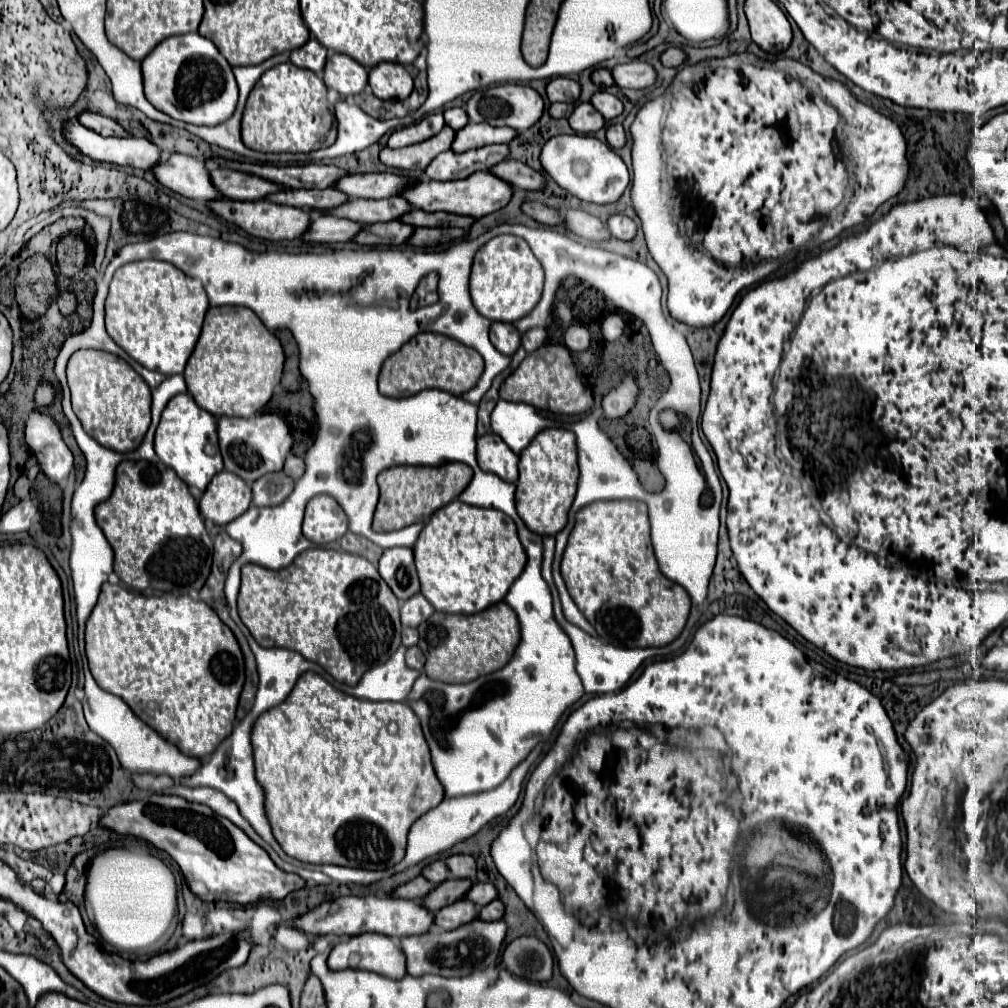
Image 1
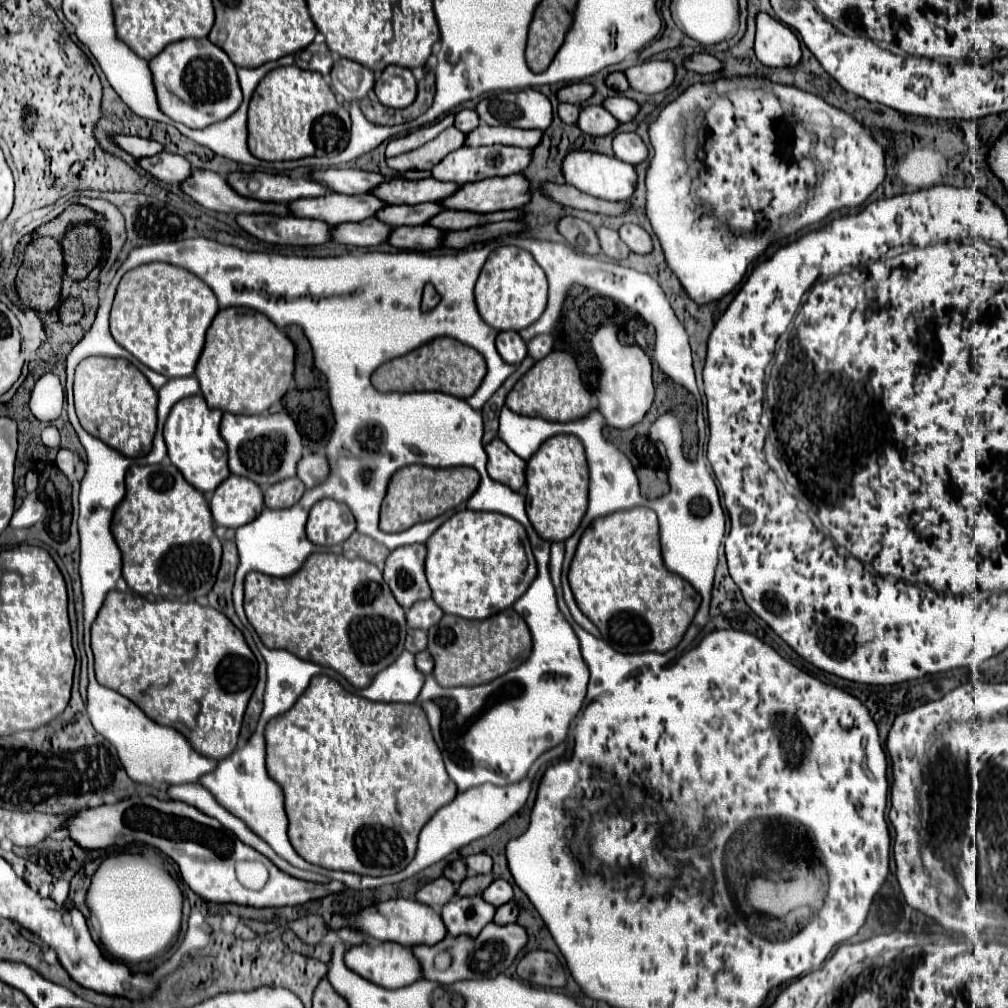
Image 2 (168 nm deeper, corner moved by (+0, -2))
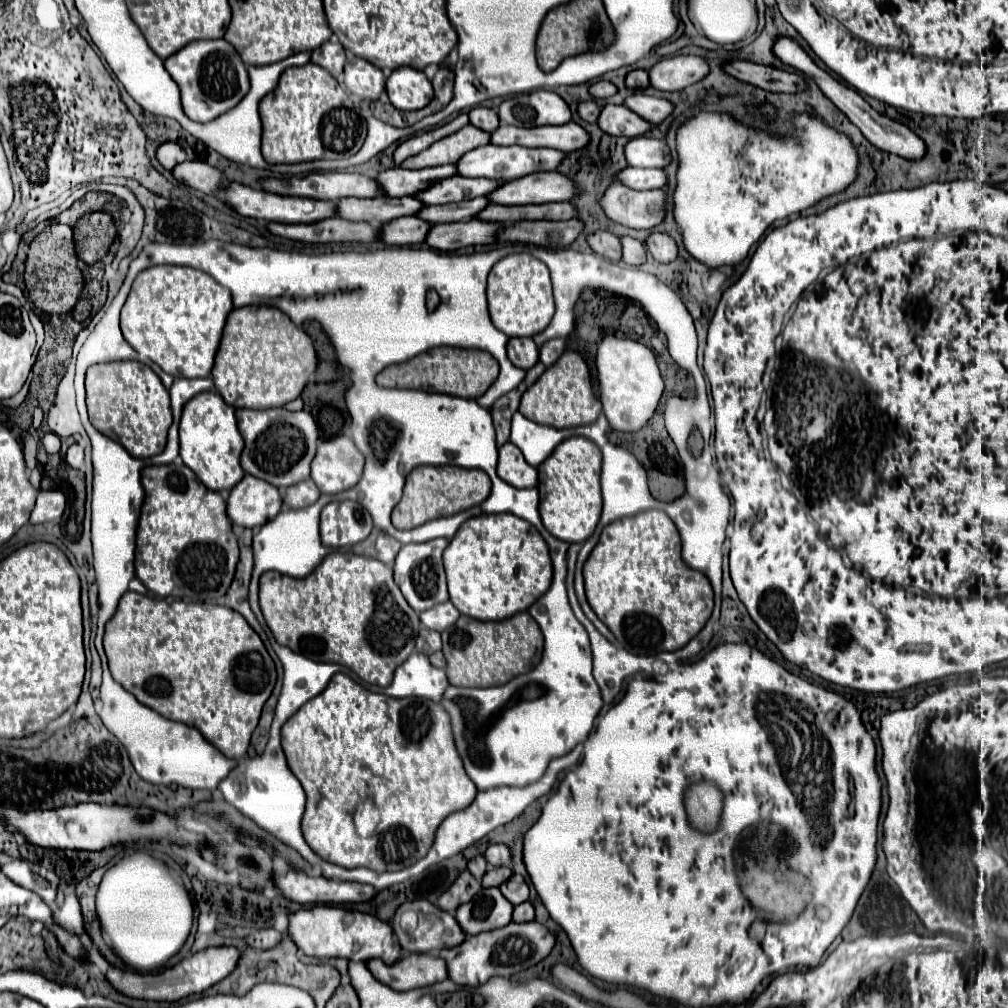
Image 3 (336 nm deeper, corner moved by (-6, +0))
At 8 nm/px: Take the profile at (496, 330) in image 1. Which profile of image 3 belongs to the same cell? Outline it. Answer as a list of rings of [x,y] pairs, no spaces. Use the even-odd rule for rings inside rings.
[[[510,338],[508,340],[508,358],[518,368],[532,368],[538,362],[538,346],[532,338]]]

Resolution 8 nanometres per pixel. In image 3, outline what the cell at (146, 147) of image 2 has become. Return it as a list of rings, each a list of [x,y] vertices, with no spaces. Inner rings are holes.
[[[164,142],[156,148],[156,158],[166,170],[172,170],[178,162],[186,160],[186,154],[184,154],[182,146],[178,146],[176,142]]]

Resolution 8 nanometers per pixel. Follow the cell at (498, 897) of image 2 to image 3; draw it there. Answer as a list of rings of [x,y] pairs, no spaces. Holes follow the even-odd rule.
[[[512,874],[510,880],[506,880],[502,886],[500,886],[504,898],[510,902],[510,904],[520,904],[520,902],[526,902],[528,900],[528,884],[524,882],[524,878],[520,874]]]

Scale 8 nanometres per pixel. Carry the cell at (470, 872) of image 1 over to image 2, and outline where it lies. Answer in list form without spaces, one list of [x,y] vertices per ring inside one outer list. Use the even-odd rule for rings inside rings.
[[[474,854],[466,858],[468,874],[490,874],[492,872],[492,858],[488,854]]]

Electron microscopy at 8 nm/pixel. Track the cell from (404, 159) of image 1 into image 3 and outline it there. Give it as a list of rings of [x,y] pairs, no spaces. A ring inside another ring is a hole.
[[[468,124],[462,130],[434,142],[430,148],[426,148],[424,152],[406,158],[406,162],[402,162],[402,168],[428,168],[428,166],[442,166],[442,164],[456,164],[458,158],[462,154],[466,154],[468,150],[474,150],[478,146],[484,146],[490,142],[490,134]]]

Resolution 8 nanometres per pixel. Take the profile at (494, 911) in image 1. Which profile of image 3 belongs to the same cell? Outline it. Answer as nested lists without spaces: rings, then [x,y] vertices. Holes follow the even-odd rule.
[[[522,902],[518,906],[514,906],[514,922],[530,922],[534,920],[534,908],[530,902]]]

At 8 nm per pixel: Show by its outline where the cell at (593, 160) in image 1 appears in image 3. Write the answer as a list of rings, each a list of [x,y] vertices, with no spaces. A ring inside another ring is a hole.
[[[626,166],[626,170],[618,174],[618,182],[634,190],[650,190],[650,188],[662,188],[666,184],[666,174],[662,170]]]

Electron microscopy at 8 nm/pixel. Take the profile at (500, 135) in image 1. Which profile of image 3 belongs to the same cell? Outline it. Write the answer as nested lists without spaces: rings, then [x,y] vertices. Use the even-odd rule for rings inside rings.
[[[568,122],[562,126],[538,126],[538,128],[514,128],[500,124],[498,130],[490,134],[490,142],[496,146],[530,146],[530,148],[558,148],[562,152],[578,150],[586,146],[588,134],[576,122]]]

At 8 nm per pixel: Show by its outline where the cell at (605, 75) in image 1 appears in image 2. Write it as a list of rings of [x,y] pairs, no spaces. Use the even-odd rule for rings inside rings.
[[[614,72],[614,74],[610,74],[610,76],[606,78],[606,86],[610,86],[610,88],[616,90],[616,92],[626,92],[626,90],[630,88],[628,78],[626,78],[624,72]]]

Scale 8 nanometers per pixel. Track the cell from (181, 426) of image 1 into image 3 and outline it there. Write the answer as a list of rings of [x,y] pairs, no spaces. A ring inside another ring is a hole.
[[[202,392],[196,394],[182,410],[180,420],[180,456],[184,464],[202,480],[210,490],[230,490],[238,480],[242,480],[244,470],[240,466],[240,452],[244,440],[236,426],[234,408],[228,406],[220,394]]]

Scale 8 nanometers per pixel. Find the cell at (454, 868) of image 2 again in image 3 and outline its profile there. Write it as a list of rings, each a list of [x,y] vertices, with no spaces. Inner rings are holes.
[[[474,856],[470,862],[468,862],[468,872],[470,874],[474,874],[474,878],[482,878],[484,876],[484,872],[486,872],[486,860],[484,860],[484,856]]]

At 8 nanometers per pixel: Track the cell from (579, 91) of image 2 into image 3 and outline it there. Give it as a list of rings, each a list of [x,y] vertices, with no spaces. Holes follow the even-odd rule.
[[[598,80],[598,82],[592,82],[588,92],[594,96],[594,98],[608,98],[612,94],[616,94],[616,86],[612,82],[606,82],[606,80]]]

